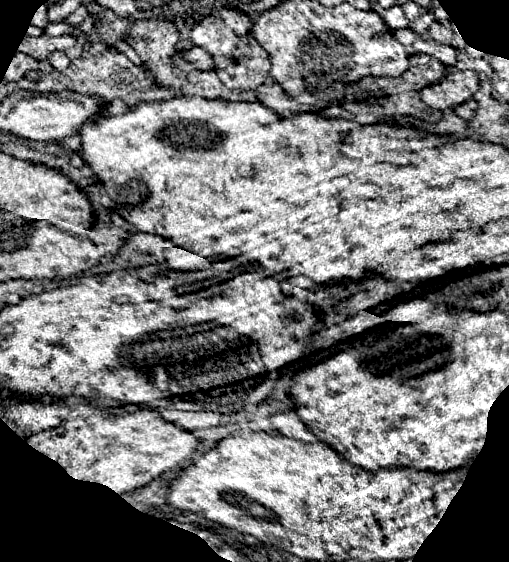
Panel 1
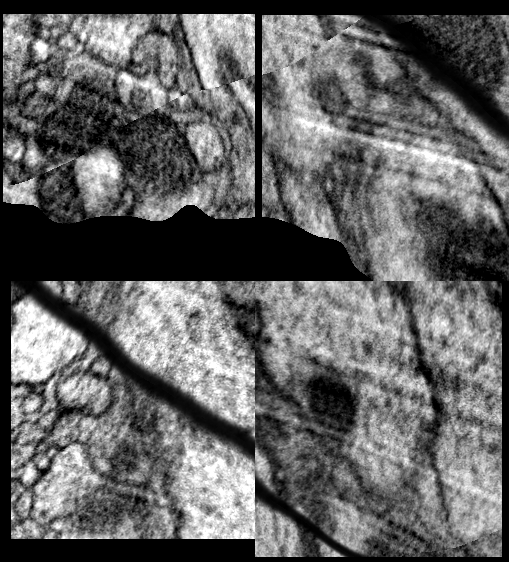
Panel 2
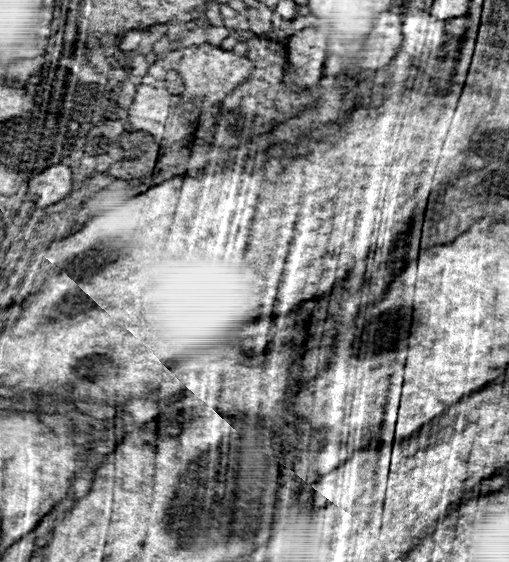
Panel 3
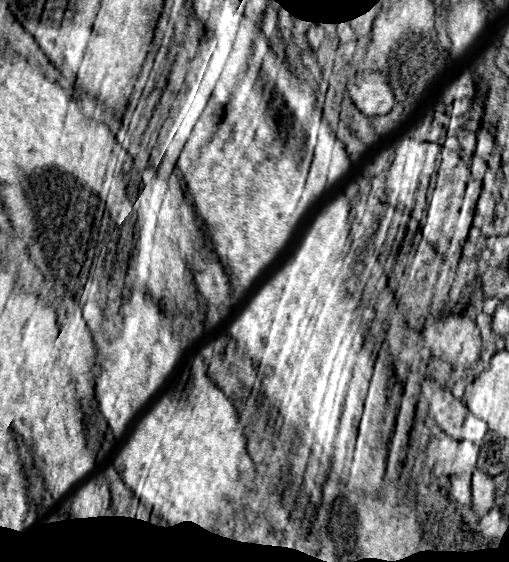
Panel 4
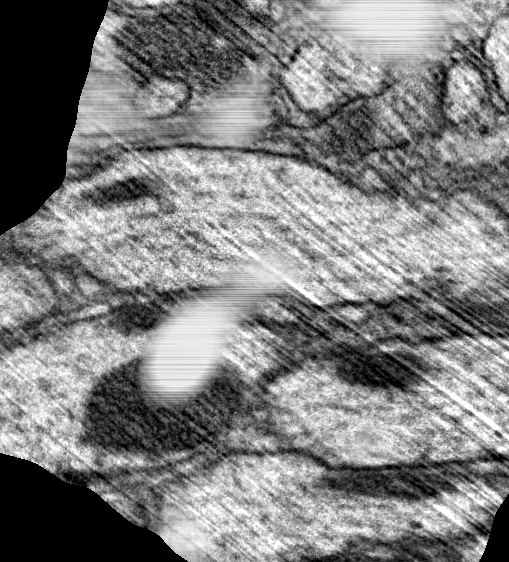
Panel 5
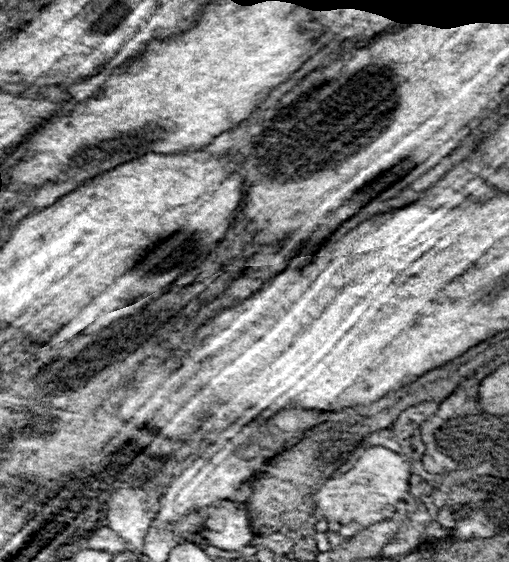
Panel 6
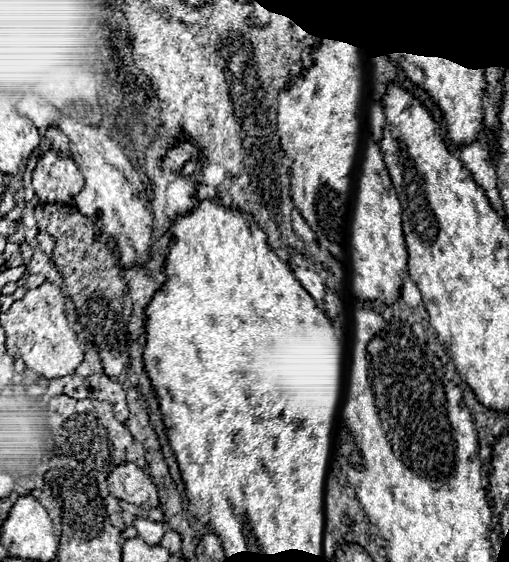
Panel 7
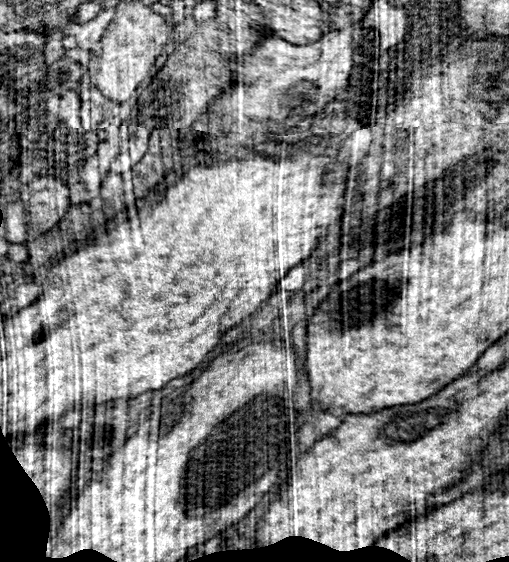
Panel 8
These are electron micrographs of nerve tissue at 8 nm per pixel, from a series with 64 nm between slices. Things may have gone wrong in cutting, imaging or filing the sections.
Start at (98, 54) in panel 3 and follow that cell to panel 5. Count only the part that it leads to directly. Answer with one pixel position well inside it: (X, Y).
(278, 13)

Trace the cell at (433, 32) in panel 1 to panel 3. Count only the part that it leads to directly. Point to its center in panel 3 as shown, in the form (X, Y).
(259, 16)

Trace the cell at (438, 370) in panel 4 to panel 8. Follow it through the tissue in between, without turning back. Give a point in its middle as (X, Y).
(344, 16)

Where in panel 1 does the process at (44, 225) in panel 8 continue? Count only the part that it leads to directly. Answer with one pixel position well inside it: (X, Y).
(154, 43)

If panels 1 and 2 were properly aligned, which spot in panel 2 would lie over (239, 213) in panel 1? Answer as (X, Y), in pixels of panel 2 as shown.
(264, 540)

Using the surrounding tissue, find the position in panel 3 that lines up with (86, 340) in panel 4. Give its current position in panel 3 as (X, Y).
(349, 465)

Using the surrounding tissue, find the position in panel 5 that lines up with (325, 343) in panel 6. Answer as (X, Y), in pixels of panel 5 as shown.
(298, 234)

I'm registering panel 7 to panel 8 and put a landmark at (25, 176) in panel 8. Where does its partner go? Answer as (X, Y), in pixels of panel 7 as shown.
(107, 496)

